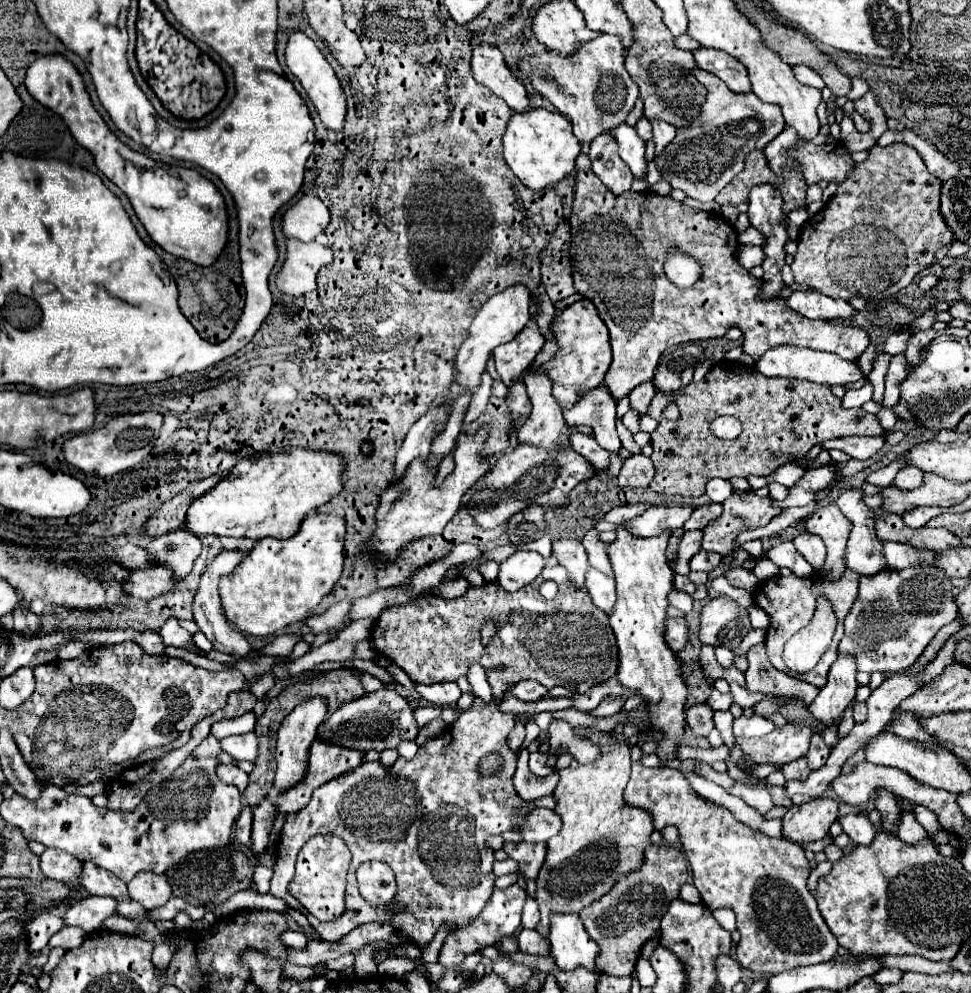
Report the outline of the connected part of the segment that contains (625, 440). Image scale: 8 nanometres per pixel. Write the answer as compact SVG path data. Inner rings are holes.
M617 419L617 433L619 433L619 437L621 437L621 443L623 443L623 447L629 451L629 453L641 453L641 447L633 441L633 435L623 427L623 423L621 423L621 419Z

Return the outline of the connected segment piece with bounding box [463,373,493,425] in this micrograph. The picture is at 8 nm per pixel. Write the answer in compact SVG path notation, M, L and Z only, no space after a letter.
M483 373L483 381L481 381L481 387L477 389L477 393L471 397L471 403L469 403L469 409L467 409L467 415L463 419L463 423L471 425L471 421L475 421L487 407L487 401L491 397L491 383L493 379L489 377L489 373Z

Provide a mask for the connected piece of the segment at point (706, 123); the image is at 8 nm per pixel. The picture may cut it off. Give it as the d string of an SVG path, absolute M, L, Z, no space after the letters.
M693 69L693 75L707 87L707 101L699 117L689 127L677 131L675 141L663 155L655 157L655 163L673 189L681 189L691 199L709 203L739 171L743 171L743 161L749 151L763 149L785 129L785 119L779 105L765 103L755 93L733 93L719 77L703 69Z

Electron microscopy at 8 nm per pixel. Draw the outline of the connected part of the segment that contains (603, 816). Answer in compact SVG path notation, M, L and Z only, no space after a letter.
M575 727L575 733L591 737L595 743L601 745L603 753L599 761L593 761L589 765L579 765L573 761L567 769L559 771L559 783L553 791L553 797L557 801L555 813L561 817L563 827L559 835L547 841L547 857L537 877L537 891L535 899L539 903L541 921L535 927L535 931L547 939L549 935L549 915L551 913L579 913L583 907L591 905L593 901L601 899L617 879L625 877L627 873L635 871L643 863L643 851L651 843L649 835L653 833L651 815L647 811L641 811L637 807L629 807L623 803L623 789L631 775L631 755L629 745L615 743L609 733L589 729L589 727Z

